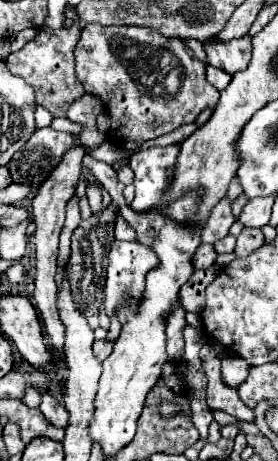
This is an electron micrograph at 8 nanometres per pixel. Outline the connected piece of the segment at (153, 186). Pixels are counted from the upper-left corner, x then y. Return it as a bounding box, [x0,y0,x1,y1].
[130,145,180,211]

